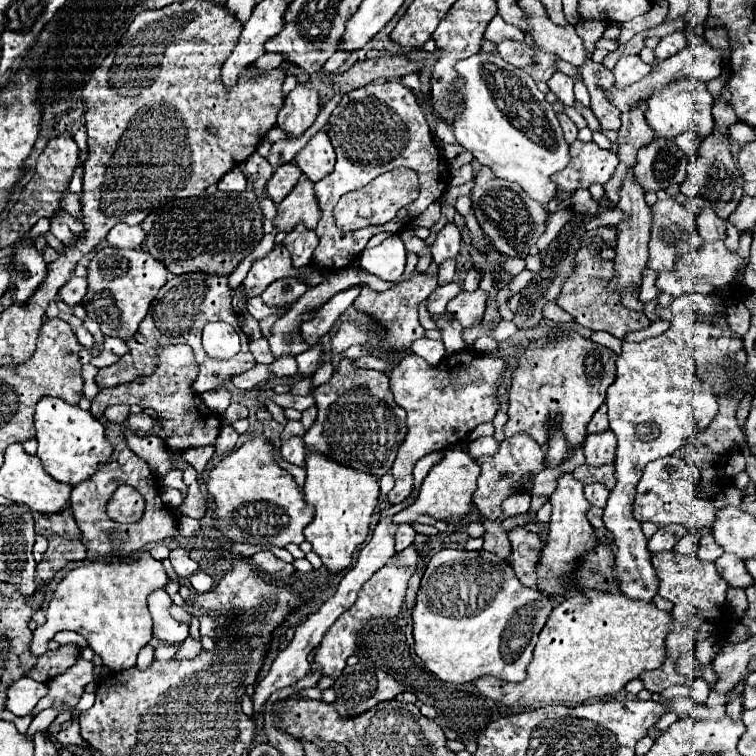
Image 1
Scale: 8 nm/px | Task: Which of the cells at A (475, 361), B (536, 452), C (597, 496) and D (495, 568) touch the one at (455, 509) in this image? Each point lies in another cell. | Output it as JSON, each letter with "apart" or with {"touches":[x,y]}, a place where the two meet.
{"A":{"touches":[449,449]},"B":{"touches":[476,481]},"C":"apart","D":"apart"}

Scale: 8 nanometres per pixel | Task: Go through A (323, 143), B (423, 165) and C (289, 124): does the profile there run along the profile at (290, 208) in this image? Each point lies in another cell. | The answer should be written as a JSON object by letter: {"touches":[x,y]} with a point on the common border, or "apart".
{"A":{"touches":[309,178]},"B":{"touches":[318,205]},"C":"apart"}

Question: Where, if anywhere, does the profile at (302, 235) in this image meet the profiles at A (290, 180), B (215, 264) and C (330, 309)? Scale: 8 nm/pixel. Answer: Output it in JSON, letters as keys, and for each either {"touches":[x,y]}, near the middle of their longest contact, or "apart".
{"A":"apart","B":"apart","C":"apart"}

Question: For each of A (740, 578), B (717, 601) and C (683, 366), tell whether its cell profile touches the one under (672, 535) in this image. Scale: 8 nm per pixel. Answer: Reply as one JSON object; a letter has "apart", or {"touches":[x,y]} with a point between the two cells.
{"A":"apart","B":{"touches":[662,550]},"C":{"touches":[648,548]}}

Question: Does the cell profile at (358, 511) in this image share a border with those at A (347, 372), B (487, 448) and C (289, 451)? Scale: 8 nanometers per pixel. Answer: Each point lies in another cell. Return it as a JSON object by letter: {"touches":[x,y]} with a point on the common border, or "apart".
{"A":{"touches":[342,463]},"B":"apart","C":{"touches":[304,458]}}

